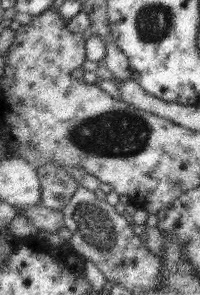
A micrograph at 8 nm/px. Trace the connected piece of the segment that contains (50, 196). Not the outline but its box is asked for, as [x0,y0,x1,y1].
[37,164,80,211]

